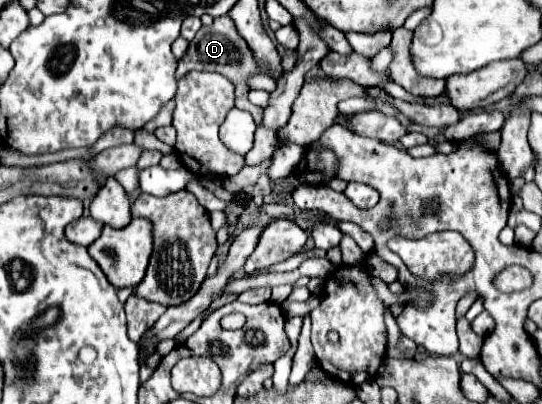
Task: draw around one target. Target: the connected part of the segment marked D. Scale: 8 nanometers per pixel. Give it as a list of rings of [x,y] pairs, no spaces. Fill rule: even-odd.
[[[229,16],[215,18],[211,26],[201,26],[199,32],[195,34],[195,38],[189,42],[189,48],[187,48],[185,56],[179,60],[177,78],[185,76],[191,70],[211,70],[211,72],[219,72],[219,74],[227,76],[235,84],[235,94],[237,94],[235,106],[241,108],[241,110],[245,110],[245,98],[247,98],[247,92],[249,92],[249,86],[245,84],[245,80],[247,80],[247,76],[259,72],[257,62],[251,56],[251,50],[247,48],[245,40],[237,34],[235,24]]]

